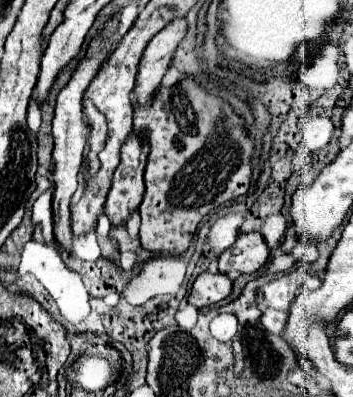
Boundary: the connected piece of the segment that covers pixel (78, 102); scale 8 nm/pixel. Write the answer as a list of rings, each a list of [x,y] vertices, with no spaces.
[[[112,16],[102,32],[88,44],[86,48],[86,56],[78,62],[70,82],[60,90],[58,94],[58,102],[56,102],[56,114],[52,120],[52,134],[54,134],[54,152],[52,152],[52,176],[54,176],[54,194],[52,194],[52,208],[54,208],[54,236],[56,242],[60,244],[62,250],[66,250],[68,254],[72,254],[72,230],[70,230],[70,198],[78,188],[78,170],[82,164],[82,152],[86,146],[86,140],[90,136],[90,126],[84,118],[84,92],[90,86],[90,82],[94,80],[94,76],[100,70],[100,64],[106,60],[106,52],[110,48],[110,38],[116,34],[114,30],[118,30],[118,18]]]

